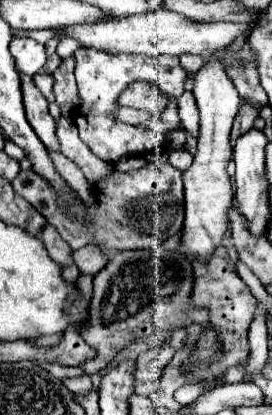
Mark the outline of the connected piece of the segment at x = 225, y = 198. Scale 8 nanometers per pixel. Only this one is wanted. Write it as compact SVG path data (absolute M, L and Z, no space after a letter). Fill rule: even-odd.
M207 57L205 65L199 73L193 75L195 87L193 95L197 99L197 107L201 111L201 137L197 143L197 155L193 165L183 173L185 185L185 227L181 237L181 247L191 259L209 261L215 245L223 241L223 233L227 231L227 211L233 203L233 191L229 183L229 175L225 171L231 161L231 125L241 107L241 97L237 95L235 85L227 77L223 65L215 57Z

